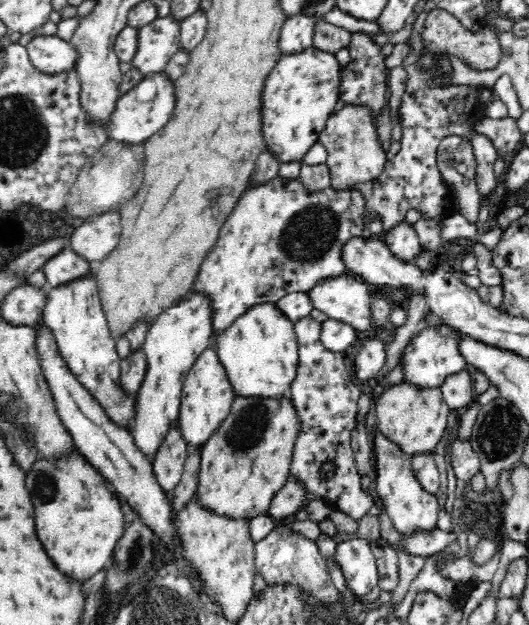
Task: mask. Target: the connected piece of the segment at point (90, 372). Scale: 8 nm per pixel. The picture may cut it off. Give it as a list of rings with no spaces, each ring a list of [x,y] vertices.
[[[94,274],[60,287],[50,287],[48,302],[41,318],[53,334],[57,354],[80,385],[98,400],[98,405],[112,423],[132,429],[137,422],[137,394],[125,390],[121,376],[120,354],[116,352],[116,338],[112,337],[108,319],[104,314]]]

